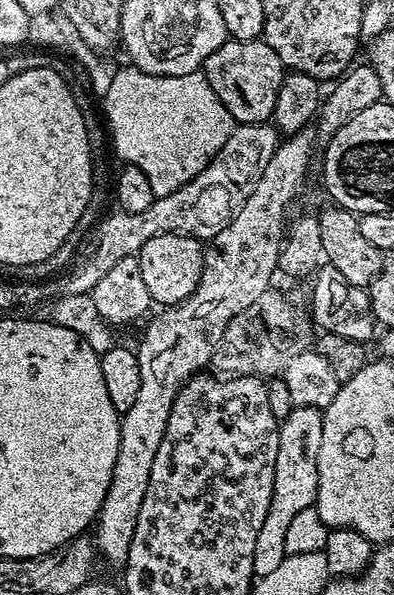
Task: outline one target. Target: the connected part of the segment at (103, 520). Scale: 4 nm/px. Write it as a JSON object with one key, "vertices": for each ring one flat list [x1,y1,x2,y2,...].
{"vertices":[[306,128,278,141,275,156,271,156,267,168,263,168,263,176,259,184,255,184,255,192,247,196,235,220,231,220,231,224,227,224,227,228,223,228,219,236,208,239,203,260,203,276,195,292,191,292,191,296,187,296,187,300,183,300,178,306,157,312,161,314,154,313,144,323,145,335,141,338,141,346,136,347,139,360,139,393,135,404,131,404,131,408,127,408,127,412,120,415,119,456,115,456,115,472,111,476,109,491,95,523,95,545,104,561,106,558,109,562,123,564,127,560,131,540,135,536,135,524,139,520,139,508,143,508,143,496,147,496,147,484,151,484,151,464,155,464,155,452,159,452,159,444,163,444,163,432,167,432,167,420,171,416,175,396,190,378,202,371,199,369,212,363,213,353,223,340,223,332,227,332,227,324,231,324,231,320,235,320,235,316,239,316,243,308,251,308,251,304,255,304,255,300,259,300,259,296,263,296,263,292,270,289,272,282,269,281,277,270,281,244,287,233,285,209,292,204,293,197,300,192,301,185,309,174,309,161,313,158,313,138,315,139,314,131]]}

